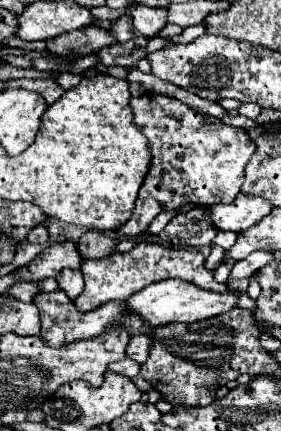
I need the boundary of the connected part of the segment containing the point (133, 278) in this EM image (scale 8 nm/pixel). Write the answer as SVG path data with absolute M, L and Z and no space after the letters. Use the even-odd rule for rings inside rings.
M140 242L130 252L124 252L124 254L112 254L100 260L84 260L80 270L86 282L82 294L74 300L80 312L96 310L98 306L110 300L128 300L132 294L140 292L148 284L168 280L168 278L184 278L204 290L228 292L226 284L218 284L214 280L214 274L204 268L204 256L198 250L172 250L160 244L152 244L152 242Z

